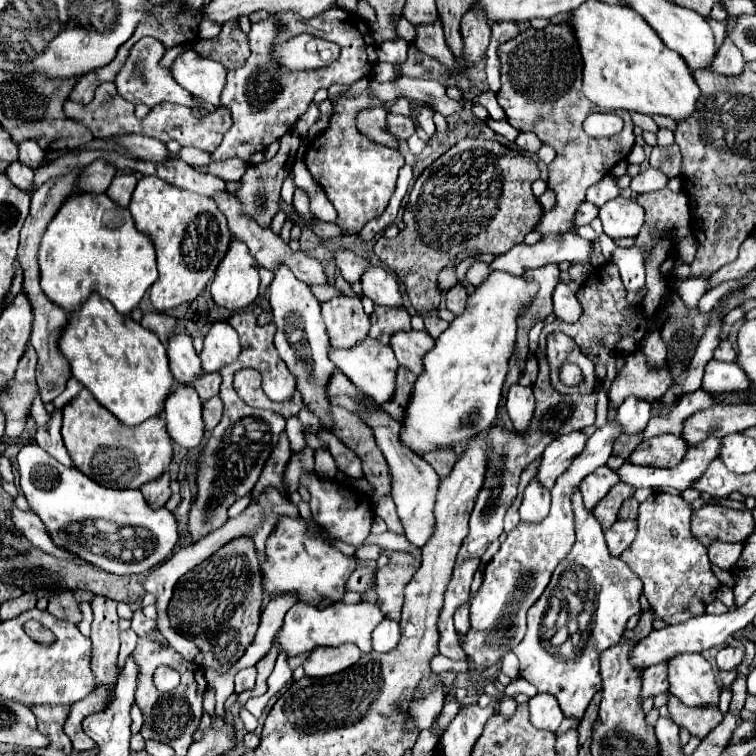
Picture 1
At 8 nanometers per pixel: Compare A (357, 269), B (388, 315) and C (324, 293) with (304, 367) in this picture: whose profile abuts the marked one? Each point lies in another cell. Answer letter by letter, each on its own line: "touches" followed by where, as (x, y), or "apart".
A: apart
B: apart
C: touches (314, 294)

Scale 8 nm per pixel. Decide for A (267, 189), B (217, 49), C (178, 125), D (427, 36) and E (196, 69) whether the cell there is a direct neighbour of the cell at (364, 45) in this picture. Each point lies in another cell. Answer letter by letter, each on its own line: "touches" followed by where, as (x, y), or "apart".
A: touches (285, 133)
B: touches (247, 57)
C: touches (228, 128)
D: apart
E: touches (223, 87)

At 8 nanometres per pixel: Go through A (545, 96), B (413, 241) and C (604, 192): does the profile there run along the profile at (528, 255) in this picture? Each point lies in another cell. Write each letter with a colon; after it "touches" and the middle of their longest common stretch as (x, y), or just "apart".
A: touches (556, 233)
B: touches (510, 248)
C: apart

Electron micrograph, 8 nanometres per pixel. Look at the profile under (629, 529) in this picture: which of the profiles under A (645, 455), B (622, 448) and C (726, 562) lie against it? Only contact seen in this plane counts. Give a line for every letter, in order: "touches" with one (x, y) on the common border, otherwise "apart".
A: apart
B: apart
C: apart

